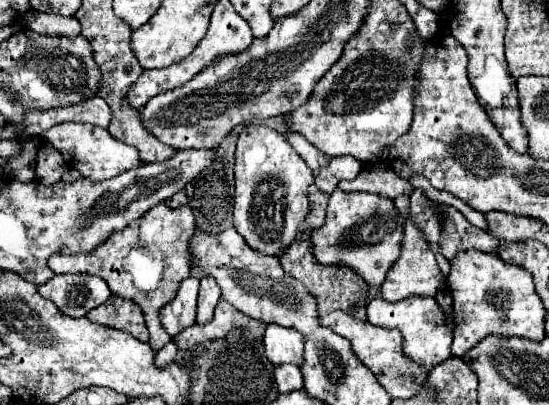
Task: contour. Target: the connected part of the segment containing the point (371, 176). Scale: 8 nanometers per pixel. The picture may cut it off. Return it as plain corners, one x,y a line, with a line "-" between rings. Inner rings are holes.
367,166
353,180
339,182
339,188
345,192
371,192
385,198
395,198
399,194
411,194
413,186
409,180
399,178
389,166

